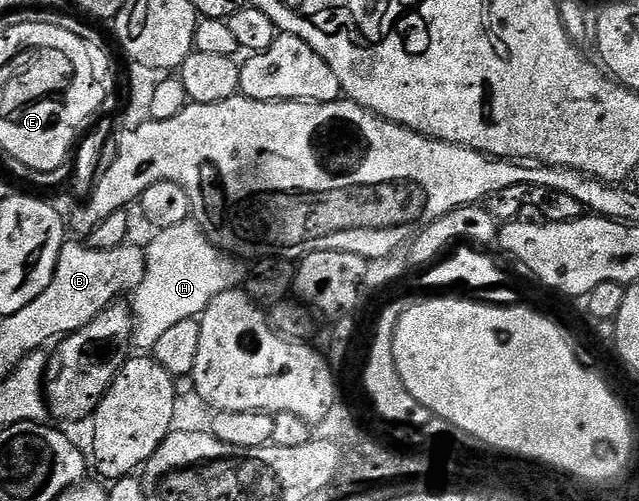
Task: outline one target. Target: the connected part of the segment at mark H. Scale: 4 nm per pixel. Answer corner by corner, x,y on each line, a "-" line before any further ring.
187,221
158,231
145,244
144,250
146,252
144,281
140,281
140,285
132,292
132,300
134,299
134,303
132,302
134,316
132,343
135,348
153,349
156,341
160,341
160,337
167,329
172,329
179,321
198,319
205,311
206,306
216,297
220,297
220,293
233,291
241,284
238,283
242,279
242,271
238,268
237,263
239,260
227,254
217,243
212,243
199,223

